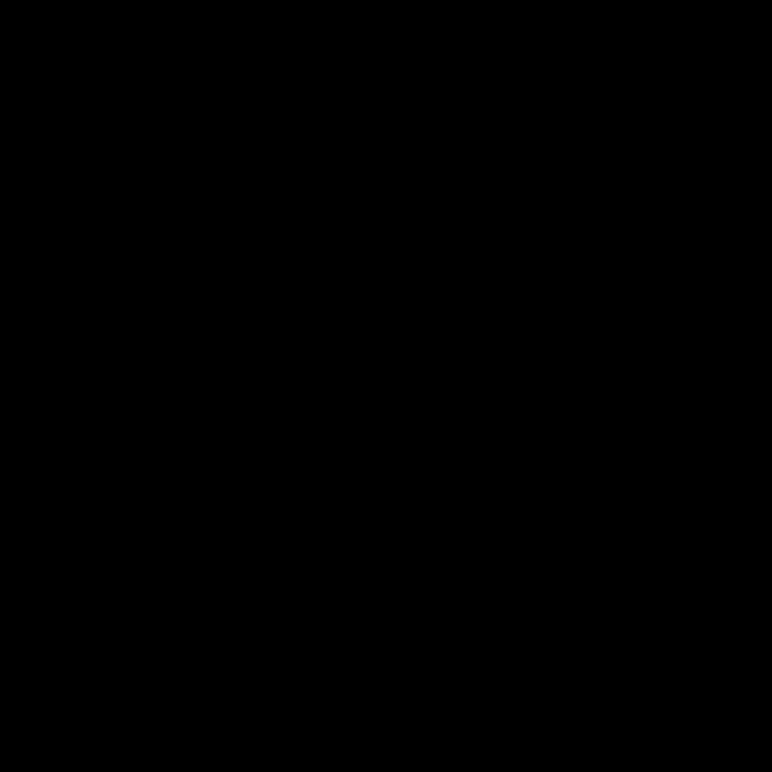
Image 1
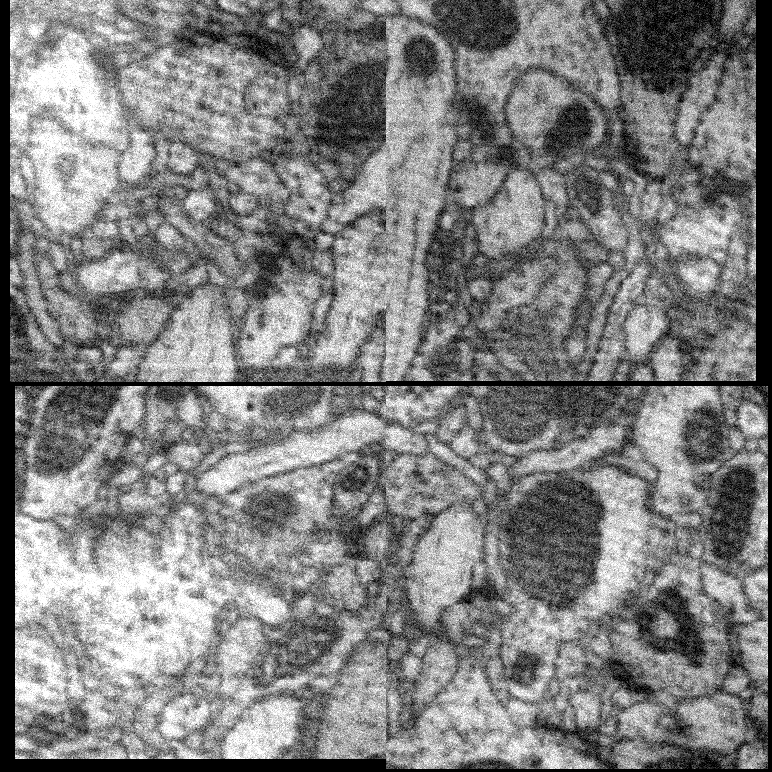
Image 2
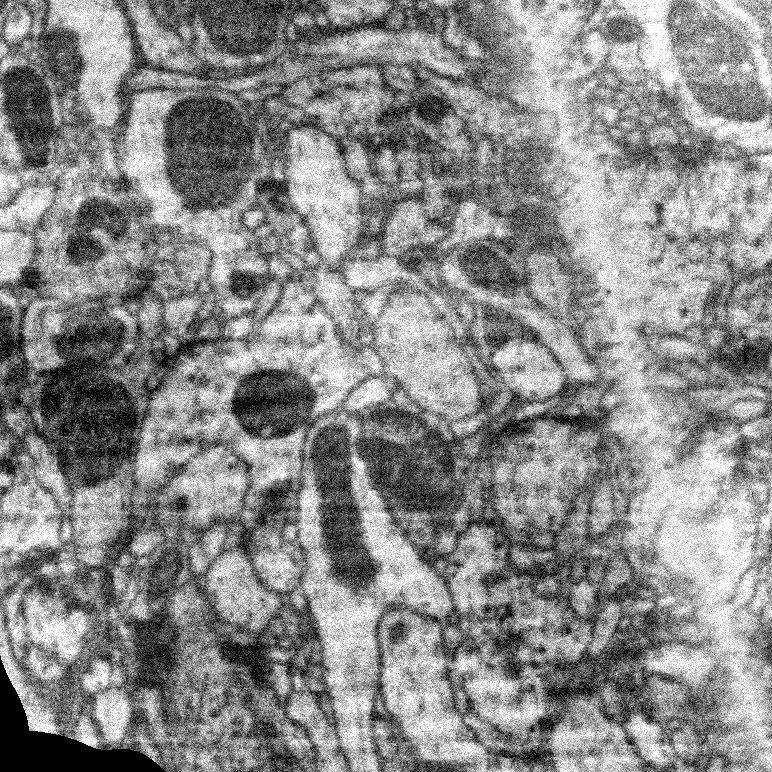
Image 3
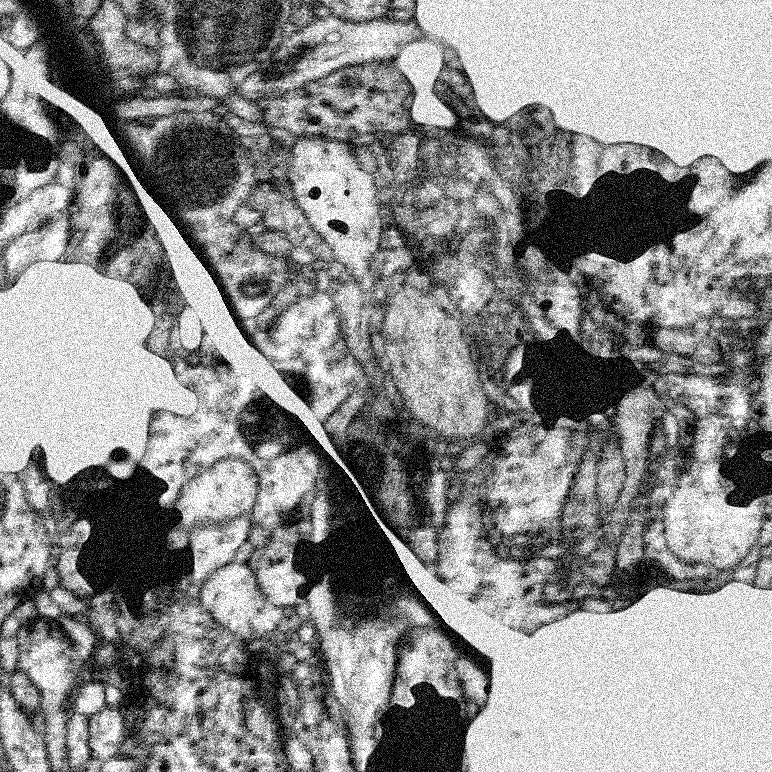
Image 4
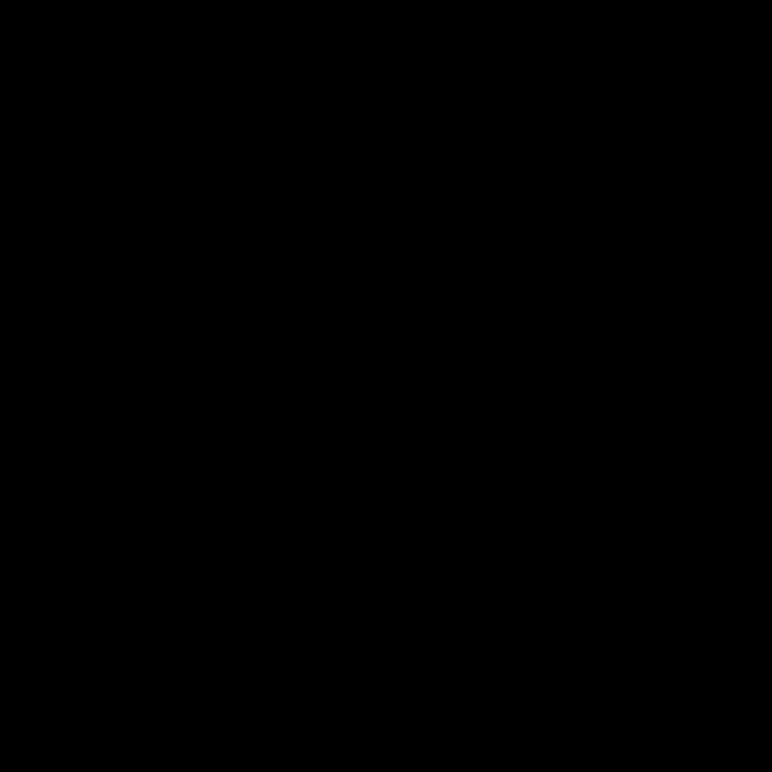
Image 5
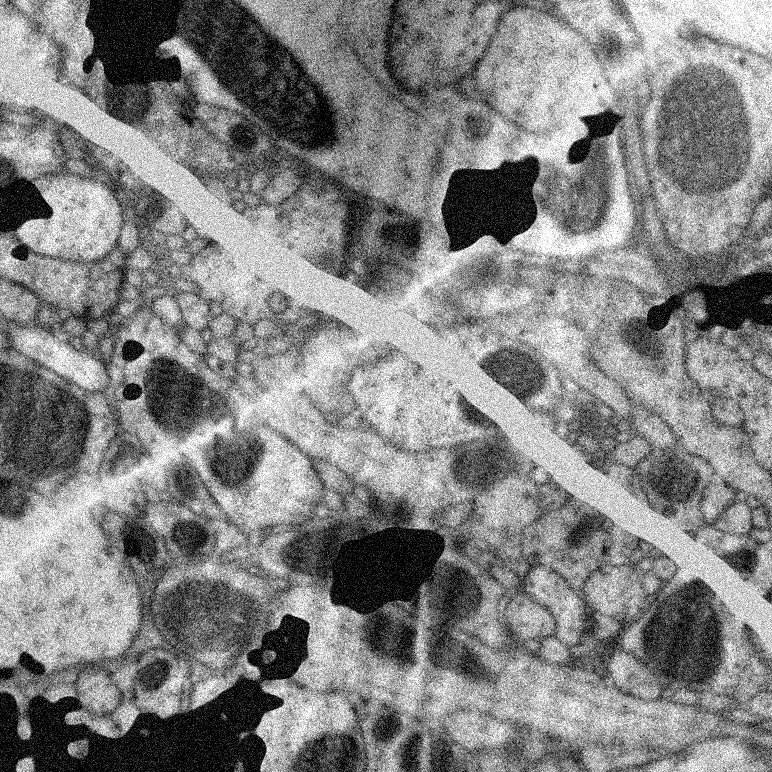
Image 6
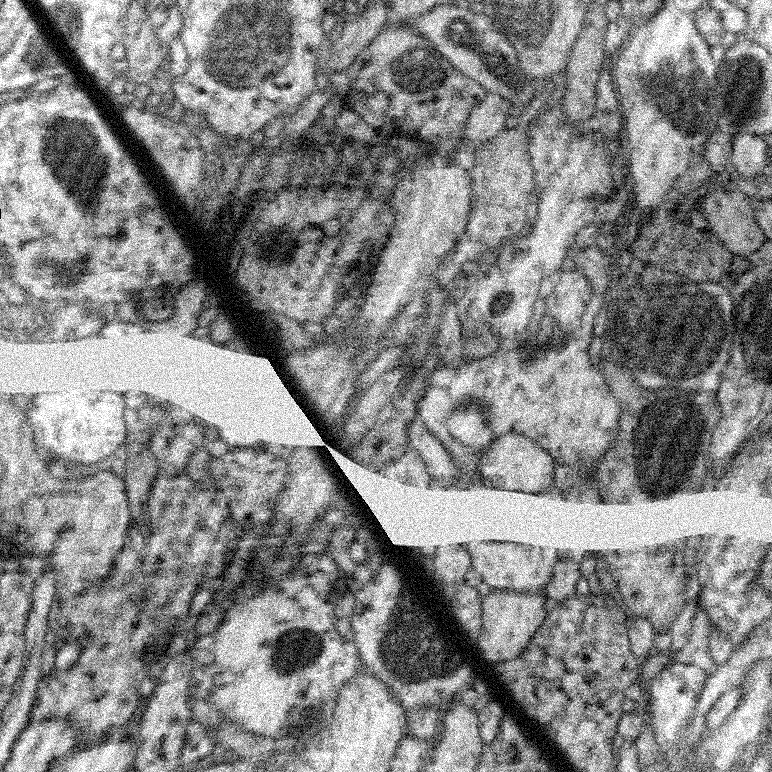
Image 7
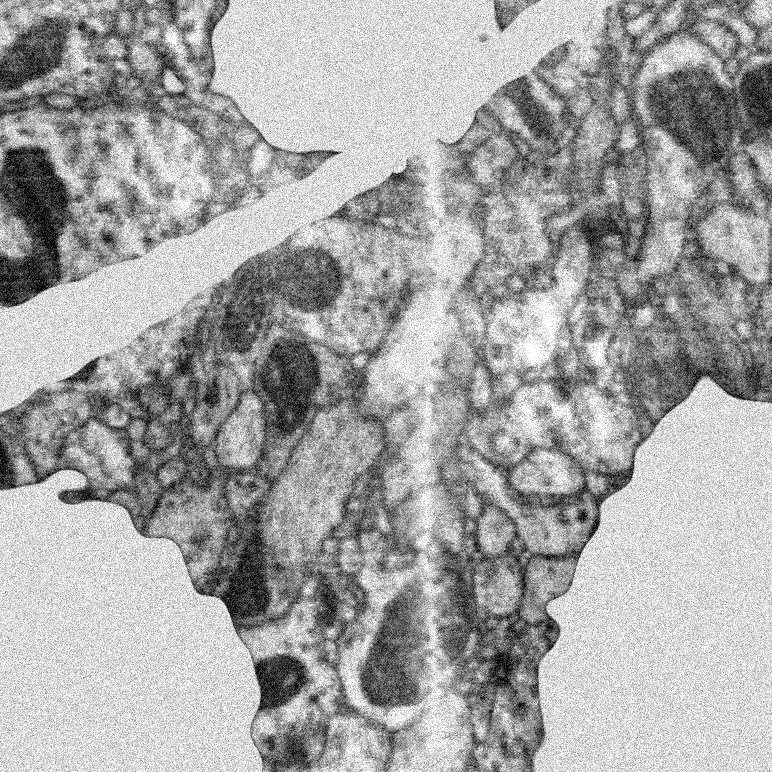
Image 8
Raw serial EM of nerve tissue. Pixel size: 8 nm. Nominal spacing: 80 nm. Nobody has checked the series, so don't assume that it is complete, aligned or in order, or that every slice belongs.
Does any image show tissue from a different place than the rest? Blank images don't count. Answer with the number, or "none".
6

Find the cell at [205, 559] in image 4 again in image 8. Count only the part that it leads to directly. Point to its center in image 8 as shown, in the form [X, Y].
[552, 531]

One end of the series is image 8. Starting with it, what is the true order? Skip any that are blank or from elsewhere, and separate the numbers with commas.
8, 7, 4, 3, 2

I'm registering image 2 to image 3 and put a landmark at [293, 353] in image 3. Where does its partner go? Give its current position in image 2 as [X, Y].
[471, 744]

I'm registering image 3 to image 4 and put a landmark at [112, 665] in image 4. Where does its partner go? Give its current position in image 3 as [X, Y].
[119, 643]

